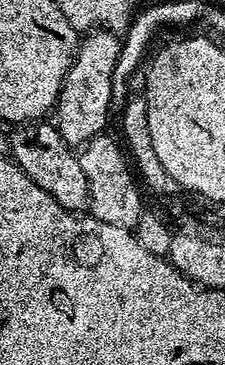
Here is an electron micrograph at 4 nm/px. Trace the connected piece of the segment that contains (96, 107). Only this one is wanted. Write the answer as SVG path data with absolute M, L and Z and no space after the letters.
M92 29L79 40L76 56L64 78L60 96L56 99L54 122L60 135L73 149L83 148L95 135L101 134L108 123L112 105L112 74L118 65L122 39L117 32Z

